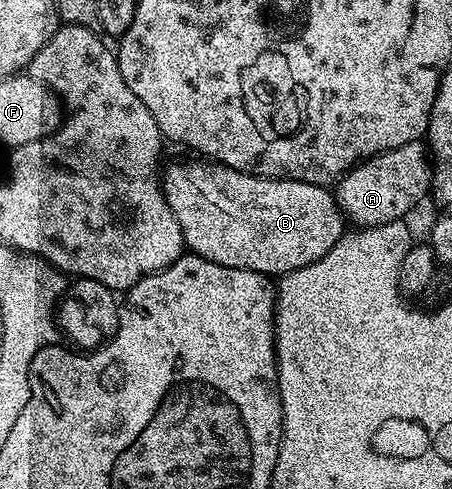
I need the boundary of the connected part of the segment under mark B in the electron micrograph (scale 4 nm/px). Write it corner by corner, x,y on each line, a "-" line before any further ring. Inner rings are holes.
213,160
198,161
202,162
174,162
167,170
165,167
164,173
160,178
162,194
172,208
172,216
176,216
176,224
180,224
185,249
191,254
198,254
204,260
212,260
216,264
227,266
228,268
251,270
257,274
265,274
267,276
281,276
293,270
304,268
308,264
328,256
328,252
332,252
332,248
342,239
342,235
347,233
347,219
344,217
342,209
338,206
337,197
331,191
329,194
329,189
326,186
317,186
307,182
294,182
290,178
265,178
259,174
249,174
243,170
228,168
222,162

